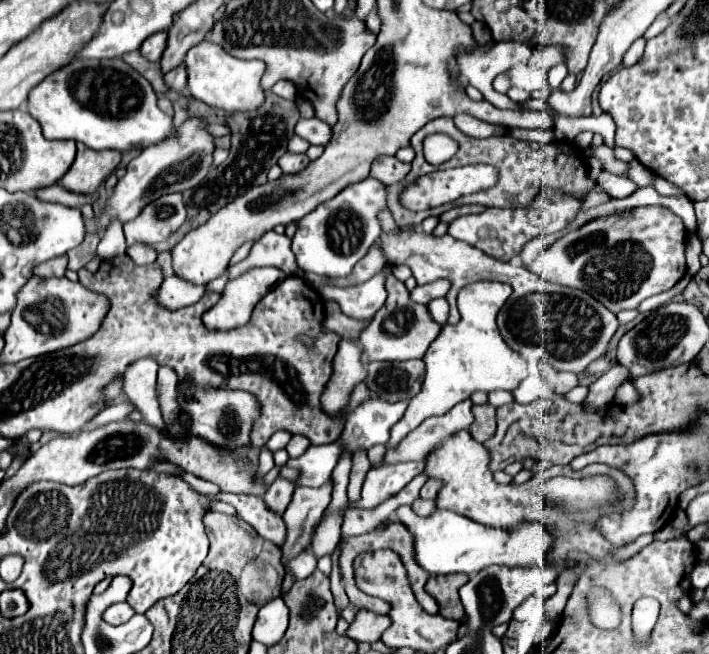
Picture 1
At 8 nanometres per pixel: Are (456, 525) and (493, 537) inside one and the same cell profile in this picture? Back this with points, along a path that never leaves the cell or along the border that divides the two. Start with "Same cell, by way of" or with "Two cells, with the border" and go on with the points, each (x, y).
Same cell, by way of (474, 539)

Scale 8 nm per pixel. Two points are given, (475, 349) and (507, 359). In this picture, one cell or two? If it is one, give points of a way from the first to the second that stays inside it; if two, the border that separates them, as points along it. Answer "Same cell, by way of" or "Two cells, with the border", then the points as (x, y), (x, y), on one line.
Same cell, by way of (491, 358)

